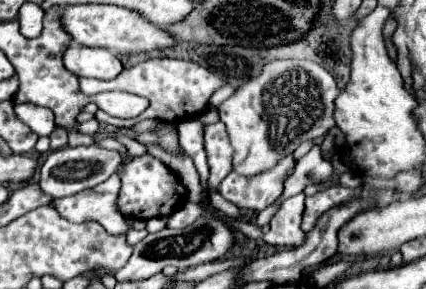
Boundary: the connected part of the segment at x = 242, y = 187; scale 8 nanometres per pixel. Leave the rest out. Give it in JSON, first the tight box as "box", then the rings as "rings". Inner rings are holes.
{"box":[218,157,294,211],"rings":[[[282,157],[274,169],[266,173],[258,173],[258,177],[242,177],[238,173],[230,173],[218,187],[220,195],[234,203],[240,209],[262,211],[270,203],[274,203],[282,193],[282,181],[286,171],[294,165],[294,157]]]}

